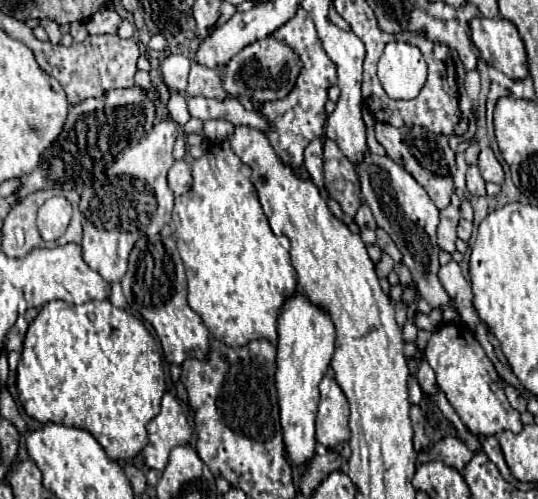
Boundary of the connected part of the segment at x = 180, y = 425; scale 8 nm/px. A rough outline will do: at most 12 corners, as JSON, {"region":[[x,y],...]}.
{"region":[[171,393],[147,425],[145,465],[165,469],[169,451],[191,437],[187,417]]}

